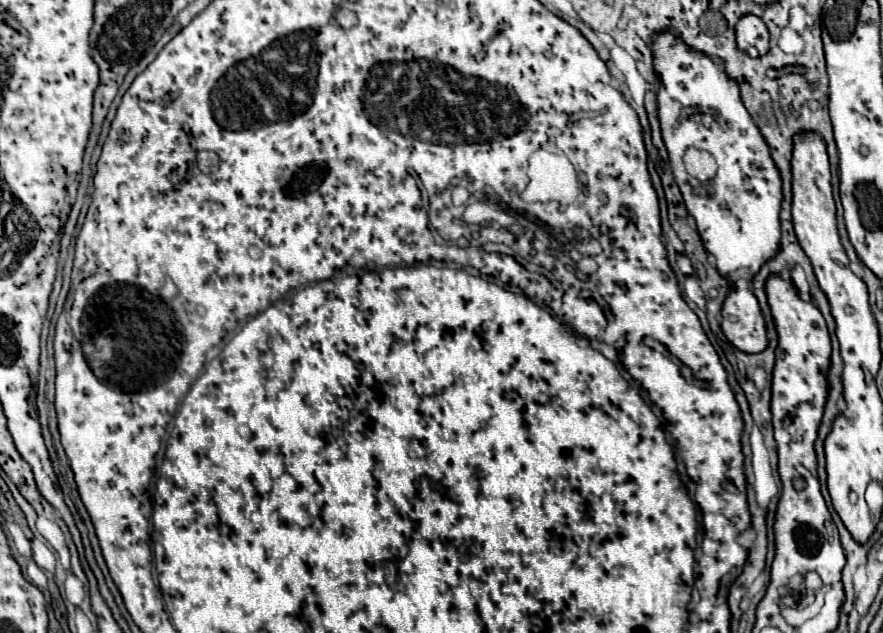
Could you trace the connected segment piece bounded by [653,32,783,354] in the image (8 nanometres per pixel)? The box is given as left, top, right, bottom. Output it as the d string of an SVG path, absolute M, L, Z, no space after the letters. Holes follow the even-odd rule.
M663 32L657 36L653 44L653 56L655 56L655 72L659 76L659 90L657 90L657 102L659 102L659 120L661 120L661 132L663 142L669 152L669 162L673 168L675 182L683 194L687 212L695 218L697 232L705 244L705 250L715 258L715 266L731 284L731 292L725 298L723 310L721 310L721 330L727 336L731 344L735 344L741 352L747 354L759 354L767 348L767 330L765 320L759 308L759 302L751 290L751 280L759 272L759 268L775 258L779 254L779 242L781 242L781 226L779 226L779 210L781 210L781 174L771 158L769 146L763 140L759 128L755 126L753 118L745 110L739 88L733 80L725 76L725 72L707 56L701 56L701 52L689 50L673 32ZM687 148L697 148L709 152L719 170L713 180L699 182L691 178L683 166L683 154Z

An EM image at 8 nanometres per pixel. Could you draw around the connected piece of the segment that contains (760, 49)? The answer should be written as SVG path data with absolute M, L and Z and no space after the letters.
M743 16L737 22L737 46L749 56L761 56L769 50L769 32L755 16Z

